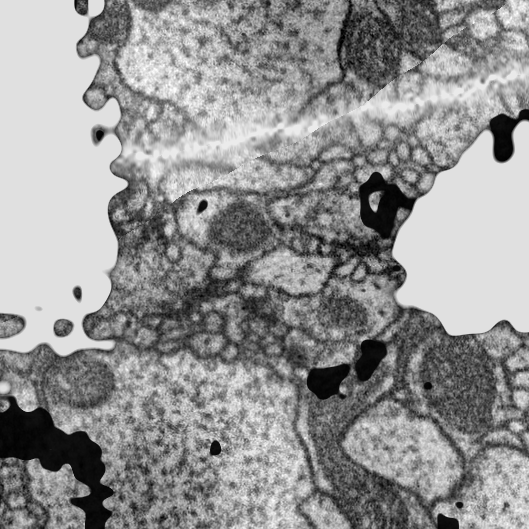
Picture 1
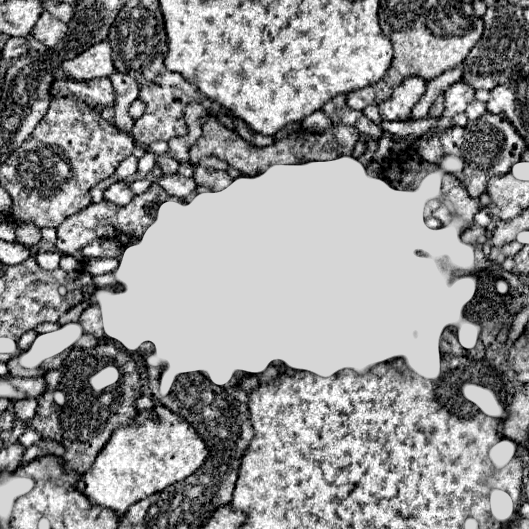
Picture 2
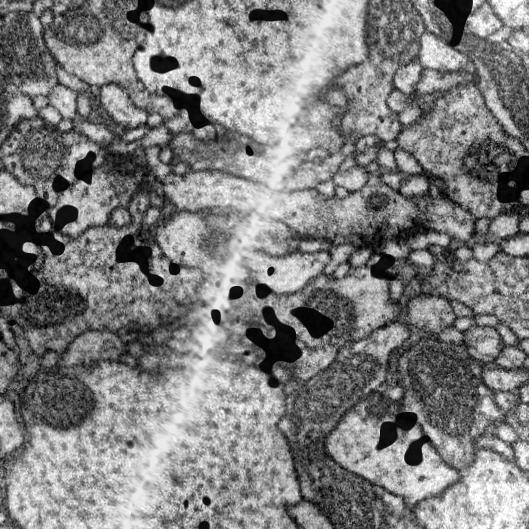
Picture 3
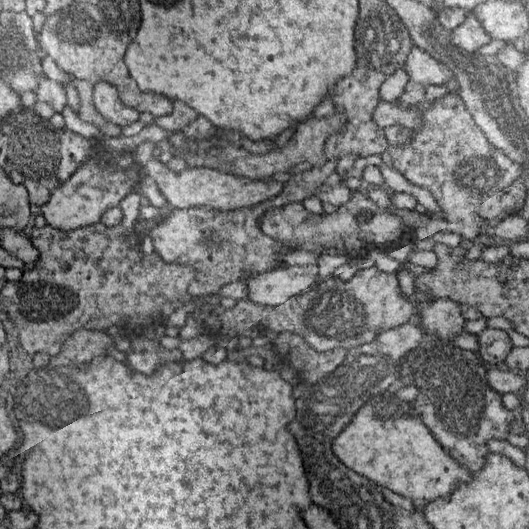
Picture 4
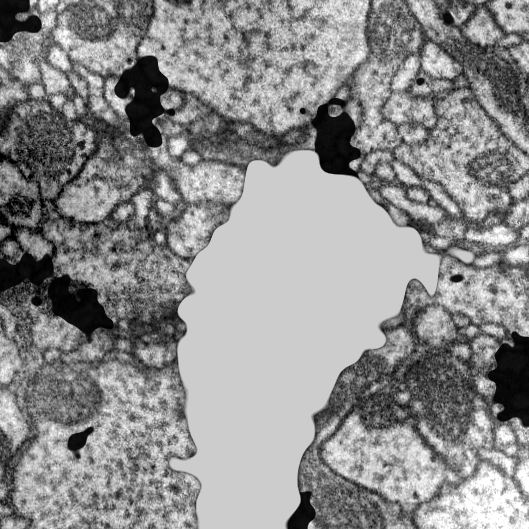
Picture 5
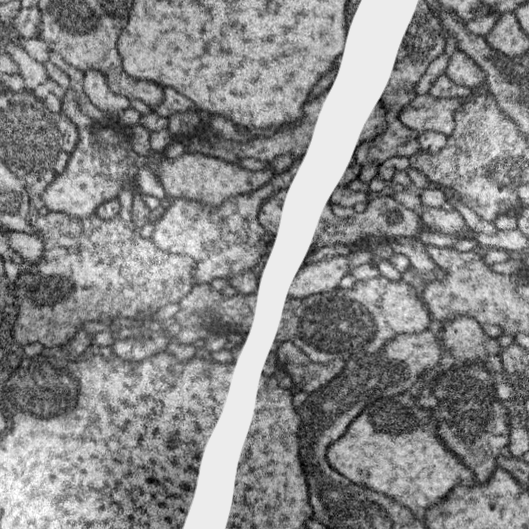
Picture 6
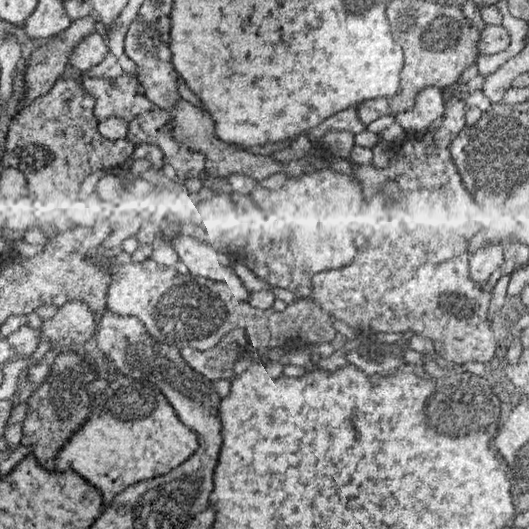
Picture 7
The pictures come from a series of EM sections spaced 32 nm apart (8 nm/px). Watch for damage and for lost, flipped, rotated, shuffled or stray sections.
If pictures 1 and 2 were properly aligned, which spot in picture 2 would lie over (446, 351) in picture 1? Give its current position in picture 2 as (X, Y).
(102, 360)

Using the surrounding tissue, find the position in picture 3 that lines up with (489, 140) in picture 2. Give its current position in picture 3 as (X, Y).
(36, 148)

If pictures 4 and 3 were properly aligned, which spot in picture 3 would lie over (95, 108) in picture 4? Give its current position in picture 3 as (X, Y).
(103, 110)

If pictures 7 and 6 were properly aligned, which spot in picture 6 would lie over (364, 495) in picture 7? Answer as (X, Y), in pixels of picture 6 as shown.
(138, 477)

